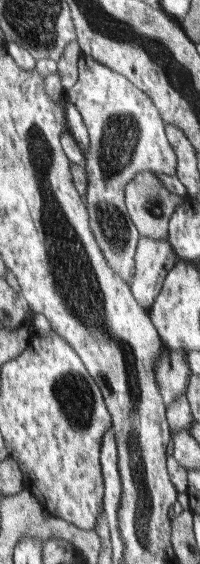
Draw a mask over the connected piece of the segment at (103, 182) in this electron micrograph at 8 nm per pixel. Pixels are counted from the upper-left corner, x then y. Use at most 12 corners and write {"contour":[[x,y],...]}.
{"contour":[[81,53],[65,95],[89,135],[89,227],[129,284],[142,171],[177,175],[147,93]]}

